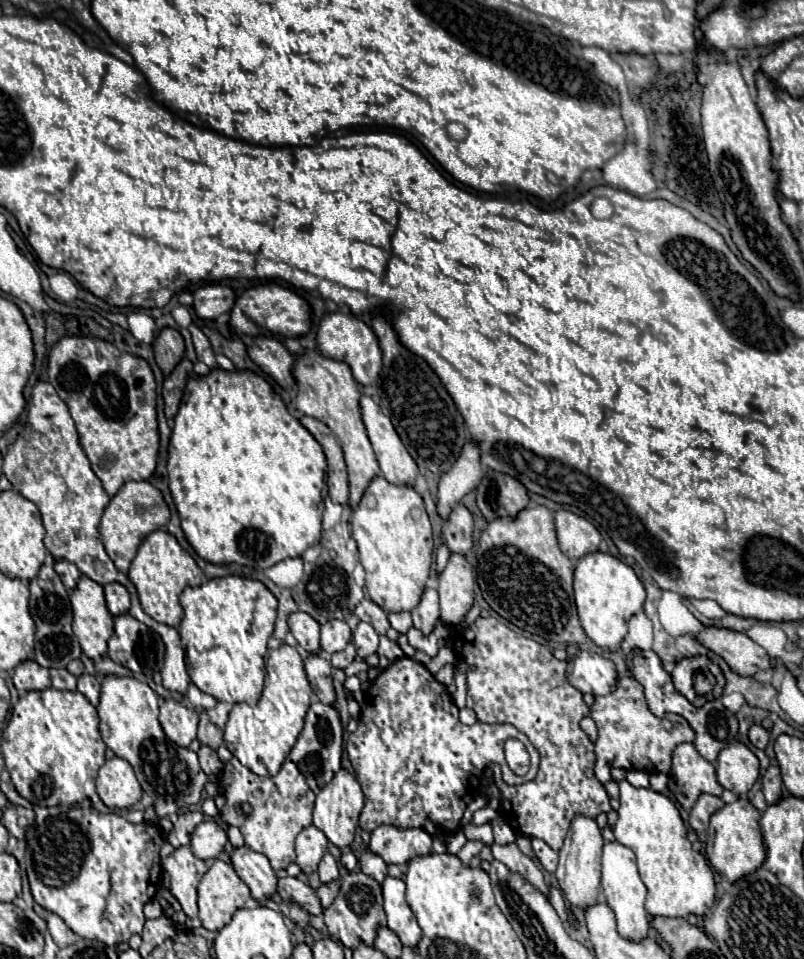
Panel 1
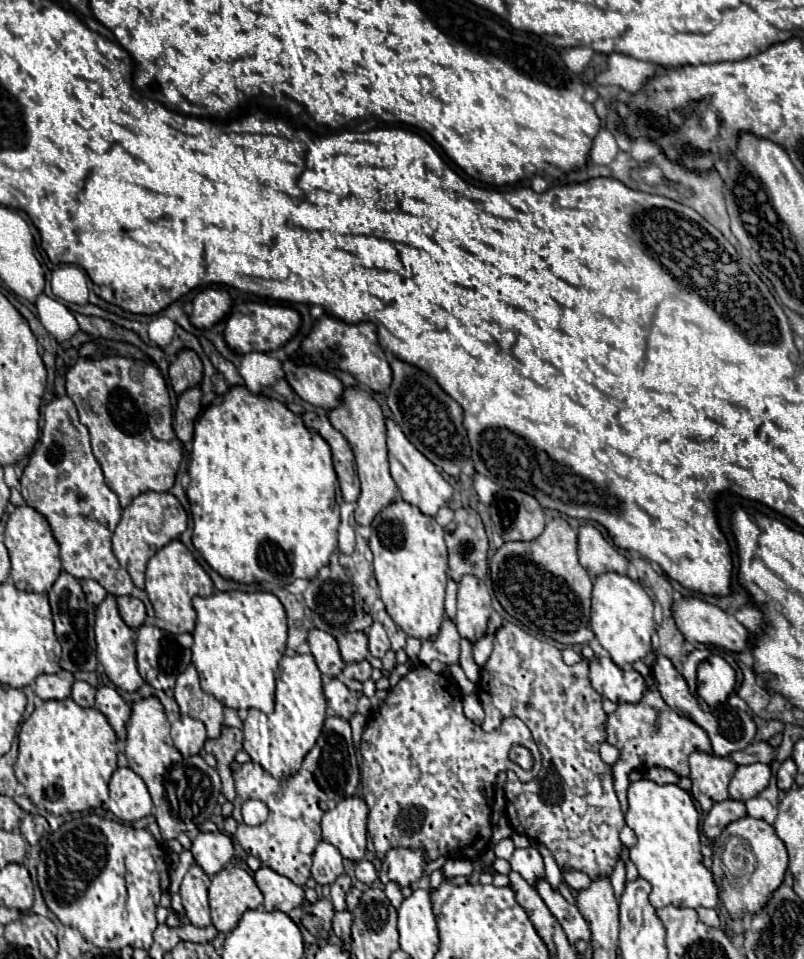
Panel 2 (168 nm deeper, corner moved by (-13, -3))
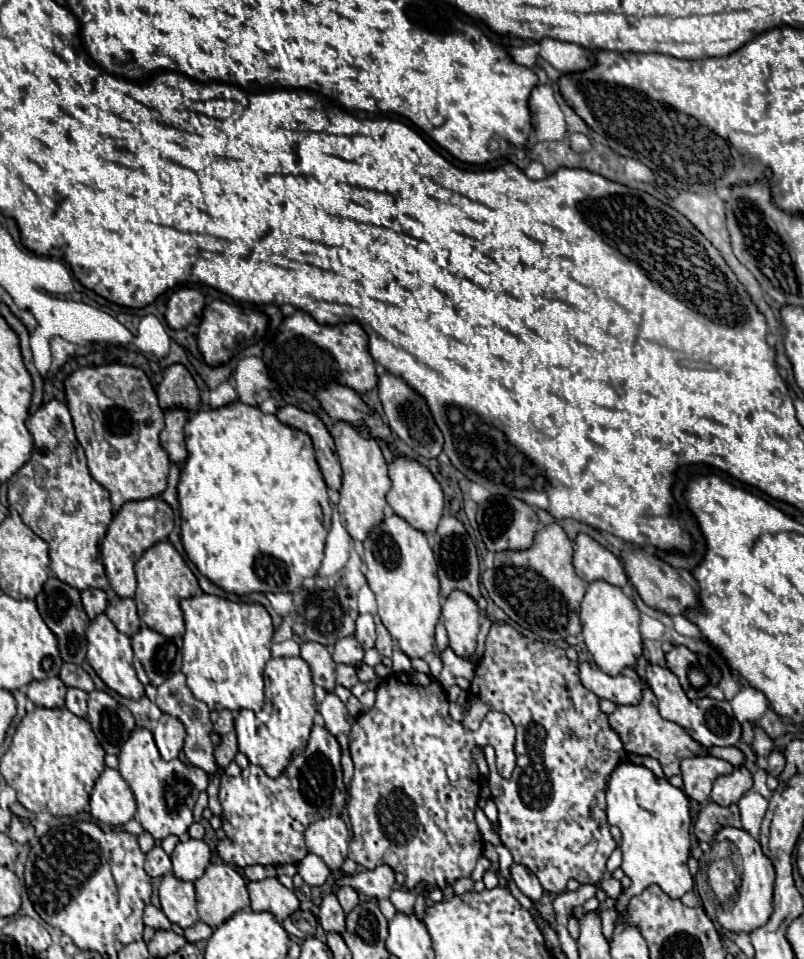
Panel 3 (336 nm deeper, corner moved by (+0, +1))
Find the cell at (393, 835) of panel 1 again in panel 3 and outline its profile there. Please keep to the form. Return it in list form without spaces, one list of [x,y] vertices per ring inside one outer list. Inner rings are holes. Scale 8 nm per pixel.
[[[380,864],[374,870],[364,870],[360,874],[344,876],[338,879],[335,887],[352,886],[352,888],[364,892],[366,896],[372,896],[372,898],[388,898],[388,894],[392,892],[394,884],[396,884],[394,870],[388,864]]]

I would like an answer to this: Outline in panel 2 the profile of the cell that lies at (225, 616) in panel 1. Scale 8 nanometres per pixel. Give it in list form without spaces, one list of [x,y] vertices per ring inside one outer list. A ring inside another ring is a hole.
[[[215,592],[207,598],[195,596],[193,608],[197,612],[197,626],[193,632],[193,666],[199,672],[203,692],[215,696],[223,706],[235,710],[257,708],[265,714],[273,712],[275,704],[275,670],[285,652],[287,642],[287,618],[283,604],[269,592]]]

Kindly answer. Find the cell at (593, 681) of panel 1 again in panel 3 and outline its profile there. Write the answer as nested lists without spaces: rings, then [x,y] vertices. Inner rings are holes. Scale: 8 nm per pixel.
[[[588,660],[580,664],[580,680],[598,698],[614,704],[636,704],[642,696],[642,682],[634,668],[624,668],[618,676],[608,676],[594,660]]]

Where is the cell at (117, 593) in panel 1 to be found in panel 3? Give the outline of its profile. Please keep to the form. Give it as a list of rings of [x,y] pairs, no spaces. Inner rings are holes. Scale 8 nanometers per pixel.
[[[110,596],[106,616],[114,622],[114,626],[122,632],[132,636],[140,628],[140,618],[136,614],[136,604],[132,598],[120,598],[120,596]]]

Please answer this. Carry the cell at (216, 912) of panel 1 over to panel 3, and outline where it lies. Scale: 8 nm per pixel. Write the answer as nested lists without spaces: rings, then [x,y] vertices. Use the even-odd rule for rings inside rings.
[[[210,864],[194,886],[198,898],[198,916],[210,928],[218,928],[234,912],[250,906],[246,882],[230,864]]]

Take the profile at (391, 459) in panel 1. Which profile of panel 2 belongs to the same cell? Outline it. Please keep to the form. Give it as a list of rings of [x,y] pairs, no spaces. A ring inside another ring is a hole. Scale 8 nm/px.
[[[387,420],[387,446],[389,446],[389,464],[391,464],[391,476],[401,492],[401,498],[405,502],[409,502],[411,506],[417,506],[423,514],[429,516],[437,516],[439,508],[449,506],[451,496],[453,496],[453,488],[449,486],[449,482],[445,482],[445,478],[439,474],[439,470],[433,466],[433,462],[429,462],[401,432],[401,428],[393,422]]]

